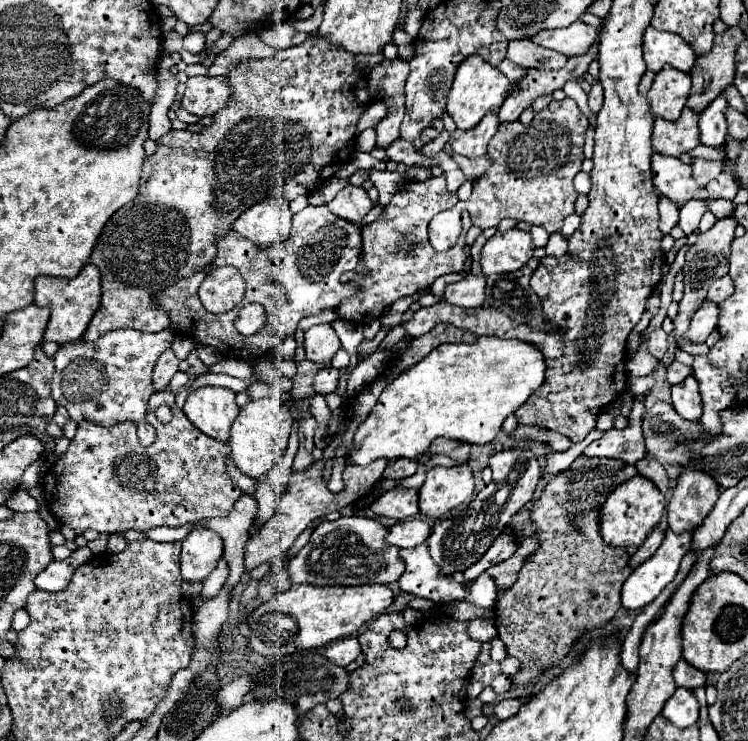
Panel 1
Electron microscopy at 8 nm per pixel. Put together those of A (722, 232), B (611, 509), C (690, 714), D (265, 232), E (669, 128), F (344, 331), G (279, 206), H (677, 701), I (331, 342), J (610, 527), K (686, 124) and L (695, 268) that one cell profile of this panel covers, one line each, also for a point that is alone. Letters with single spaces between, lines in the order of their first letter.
A L
B J
C H
D G
E K
F
I

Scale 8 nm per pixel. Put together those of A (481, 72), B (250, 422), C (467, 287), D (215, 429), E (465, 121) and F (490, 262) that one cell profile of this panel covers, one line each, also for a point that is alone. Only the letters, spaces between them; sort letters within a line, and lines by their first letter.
A E
B
C
D
F

